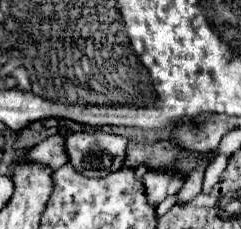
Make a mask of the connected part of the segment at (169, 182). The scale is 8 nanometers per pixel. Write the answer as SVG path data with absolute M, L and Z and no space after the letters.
M147 172L143 176L143 184L145 184L147 202L151 206L159 206L165 198L179 192L183 180L179 180L179 176L157 176L157 172Z

